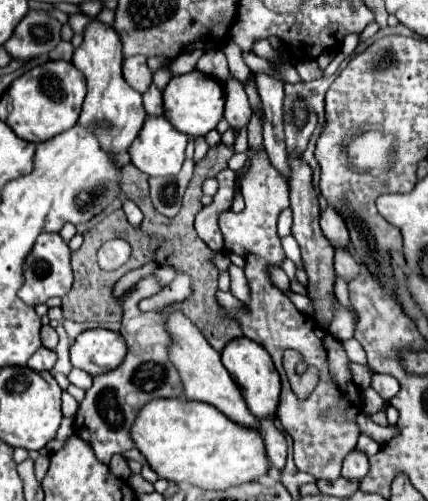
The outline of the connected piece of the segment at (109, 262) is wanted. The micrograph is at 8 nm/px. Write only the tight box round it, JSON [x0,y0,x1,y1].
[97,240,131,270]

